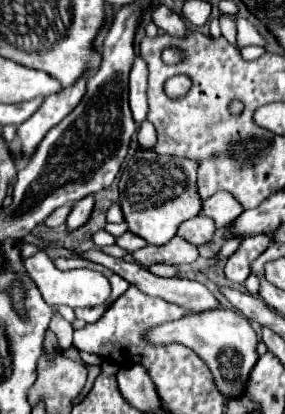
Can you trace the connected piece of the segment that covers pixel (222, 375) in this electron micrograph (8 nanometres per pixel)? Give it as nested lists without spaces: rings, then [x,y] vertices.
[[[206,310],[206,314],[188,314],[180,318],[178,322],[166,322],[162,326],[156,326],[150,332],[150,340],[156,344],[170,344],[170,342],[180,342],[188,348],[192,348],[210,368],[214,374],[218,390],[228,396],[236,398],[242,394],[244,384],[250,376],[250,370],[254,368],[258,354],[256,354],[256,332],[252,330],[250,322],[242,318],[234,310]]]

